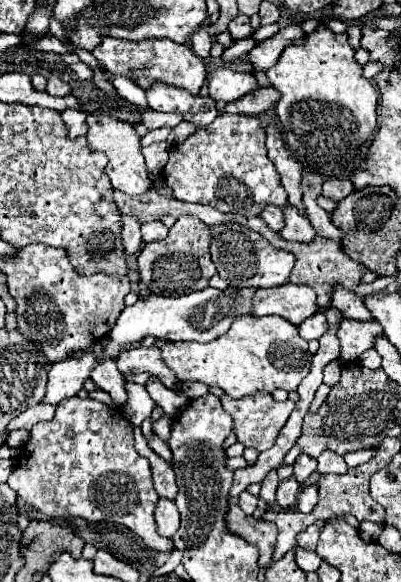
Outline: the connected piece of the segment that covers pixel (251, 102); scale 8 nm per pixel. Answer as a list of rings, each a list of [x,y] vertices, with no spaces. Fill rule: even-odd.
[[[265,87],[265,89],[255,89],[247,95],[243,95],[241,99],[227,103],[225,111],[227,113],[243,113],[243,115],[257,115],[267,111],[269,107],[275,105],[275,101],[279,99],[279,91],[275,87]]]

